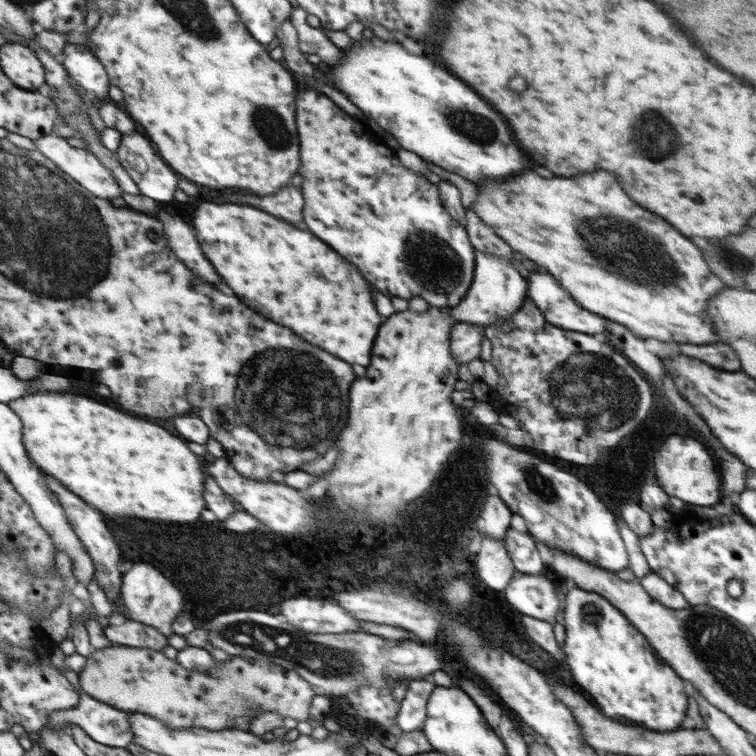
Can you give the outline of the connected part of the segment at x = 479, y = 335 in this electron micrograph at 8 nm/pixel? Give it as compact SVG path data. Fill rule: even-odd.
M465 322L456 324L450 338L451 351L456 361L462 364L480 358L485 333L484 326Z

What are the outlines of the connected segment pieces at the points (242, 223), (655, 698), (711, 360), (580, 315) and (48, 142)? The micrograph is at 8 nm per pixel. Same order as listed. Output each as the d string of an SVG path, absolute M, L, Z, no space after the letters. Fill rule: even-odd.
M202 204L196 216L196 230L218 272L240 296L254 300L264 316L296 330L296 334L300 332L304 340L328 350L330 354L336 354L338 358L344 358L350 364L366 367L370 364L370 350L374 346L382 318L372 304L370 288L362 274L326 242L306 230L286 224L264 210L242 204Z
M574 588L565 593L564 602L564 660L574 680L598 702L604 714L648 730L678 730L688 710L684 682L662 658L654 656L647 637L623 611L596 592Z
M678 344L680 354L688 354L690 358L700 358L718 370L740 370L740 360L736 352L728 344L708 344L708 346L690 346Z
M531 272L527 294L554 326L597 336L606 329L607 318L580 306L550 273Z
M48 134L36 141L38 150L100 198L114 199L124 194L123 186L112 169L108 169L96 153L72 146L67 138Z

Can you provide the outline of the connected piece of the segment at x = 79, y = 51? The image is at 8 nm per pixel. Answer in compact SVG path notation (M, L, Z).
M68 44L64 51L68 72L91 96L110 100L111 74L99 55L87 45Z

